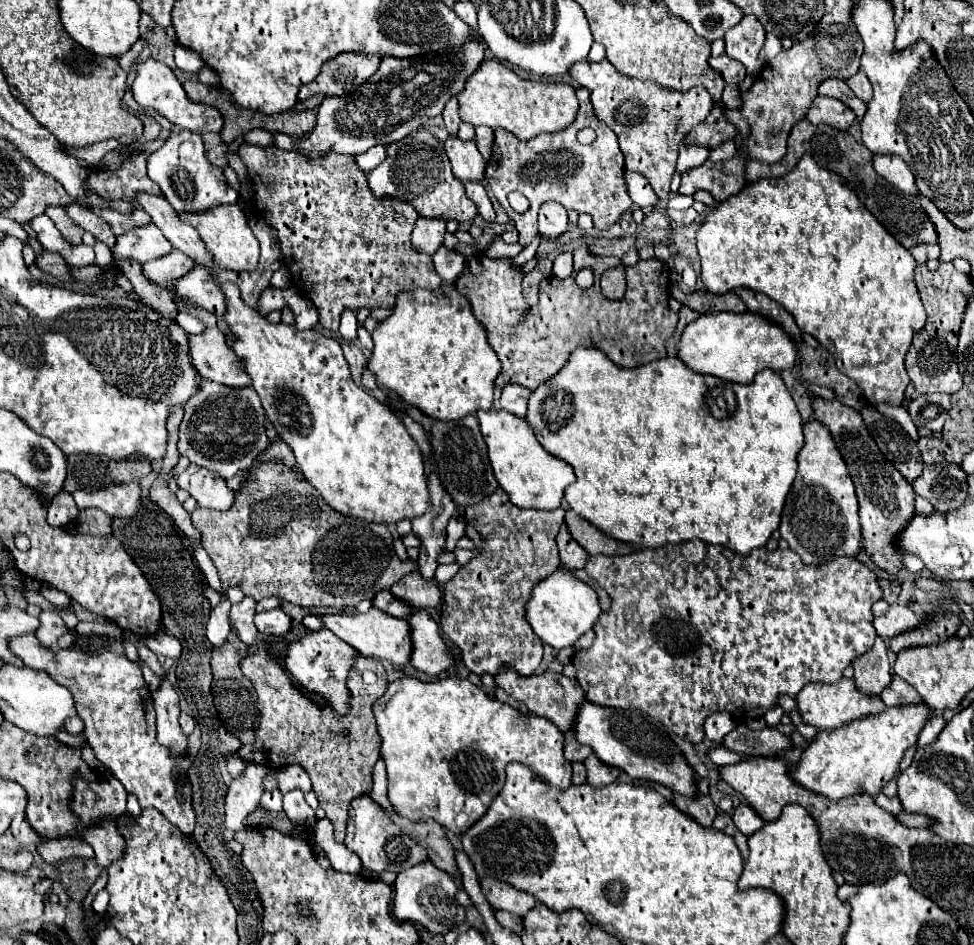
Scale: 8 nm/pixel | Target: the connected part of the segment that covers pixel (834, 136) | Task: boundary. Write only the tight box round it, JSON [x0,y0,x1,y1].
[746,120,936,248]

